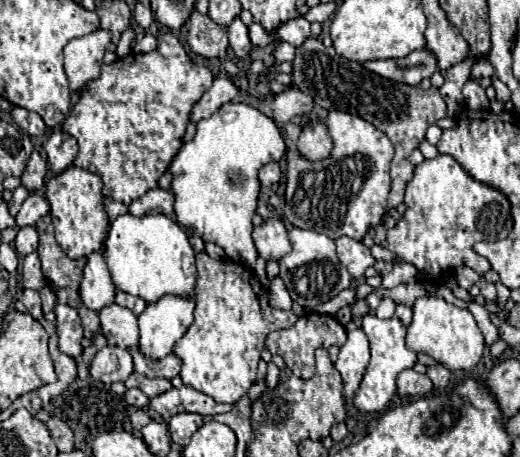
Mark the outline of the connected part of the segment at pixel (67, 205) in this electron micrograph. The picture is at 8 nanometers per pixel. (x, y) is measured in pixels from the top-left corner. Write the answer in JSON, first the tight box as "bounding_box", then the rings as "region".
{"bounding_box":[46,167,110,259],"region":[[[68,167],[64,173],[52,177],[46,185],[46,199],[50,203],[50,215],[52,225],[56,231],[56,241],[62,247],[62,251],[70,259],[88,257],[90,253],[98,251],[108,235],[110,223],[104,213],[104,195],[102,195],[102,183],[96,173]]]}

